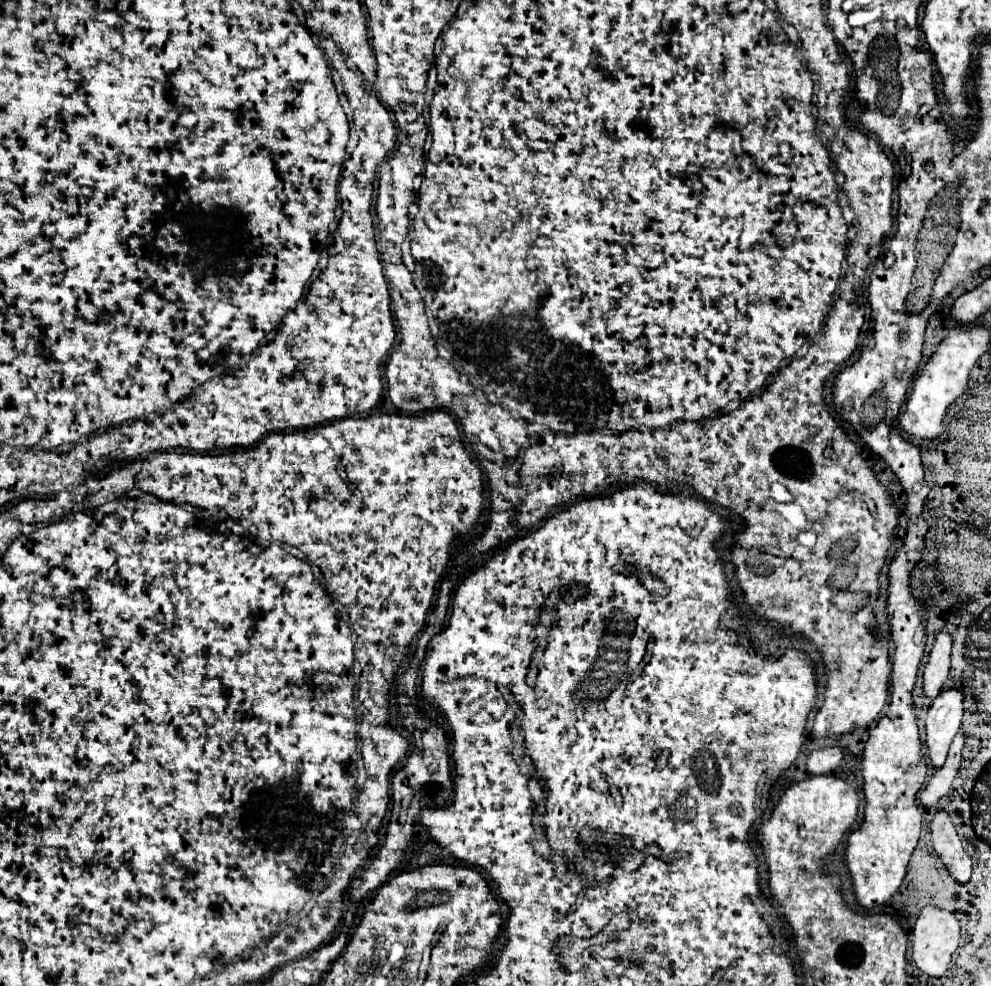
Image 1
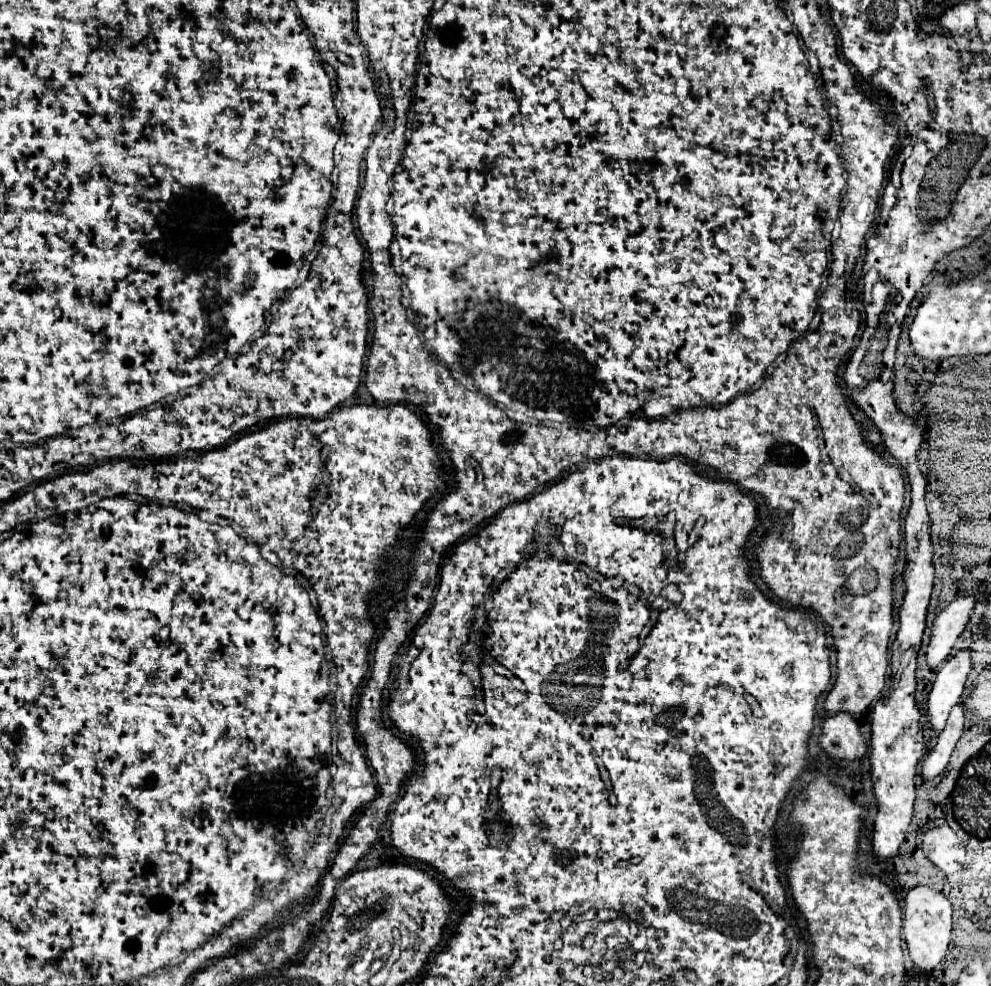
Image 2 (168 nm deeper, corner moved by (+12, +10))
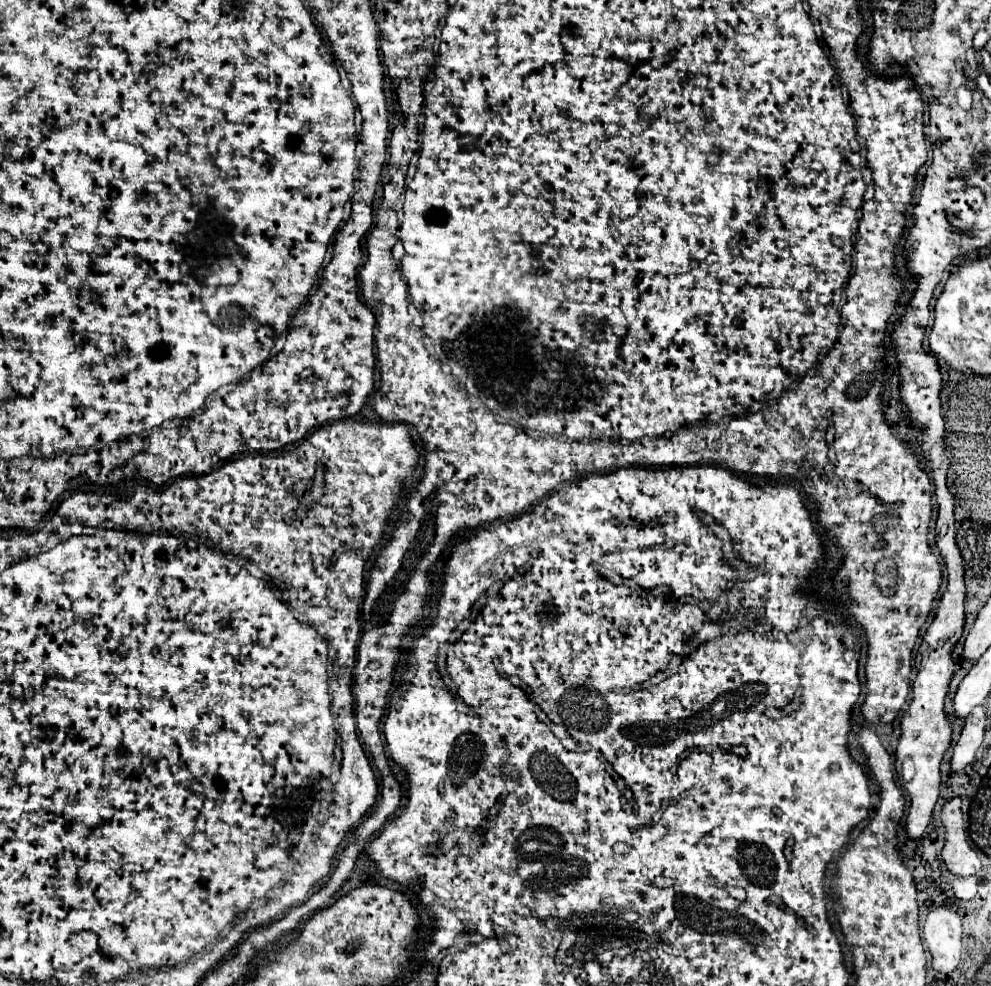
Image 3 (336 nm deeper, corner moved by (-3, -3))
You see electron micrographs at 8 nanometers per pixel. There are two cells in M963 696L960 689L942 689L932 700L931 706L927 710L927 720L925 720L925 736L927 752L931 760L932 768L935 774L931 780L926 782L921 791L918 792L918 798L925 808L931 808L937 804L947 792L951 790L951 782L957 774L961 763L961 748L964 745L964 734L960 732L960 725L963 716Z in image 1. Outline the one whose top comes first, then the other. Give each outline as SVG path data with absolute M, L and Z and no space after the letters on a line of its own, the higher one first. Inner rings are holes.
M942 689L927 710L926 745L934 769L945 762L953 739L960 731L964 710L962 703L960 689Z
M959 731L953 739L945 762L935 769L935 774L931 776L931 780L926 782L921 791L918 792L918 798L925 808L931 808L933 804L937 804L951 790L951 782L953 782L953 778L955 778L960 767L963 745L964 734Z

